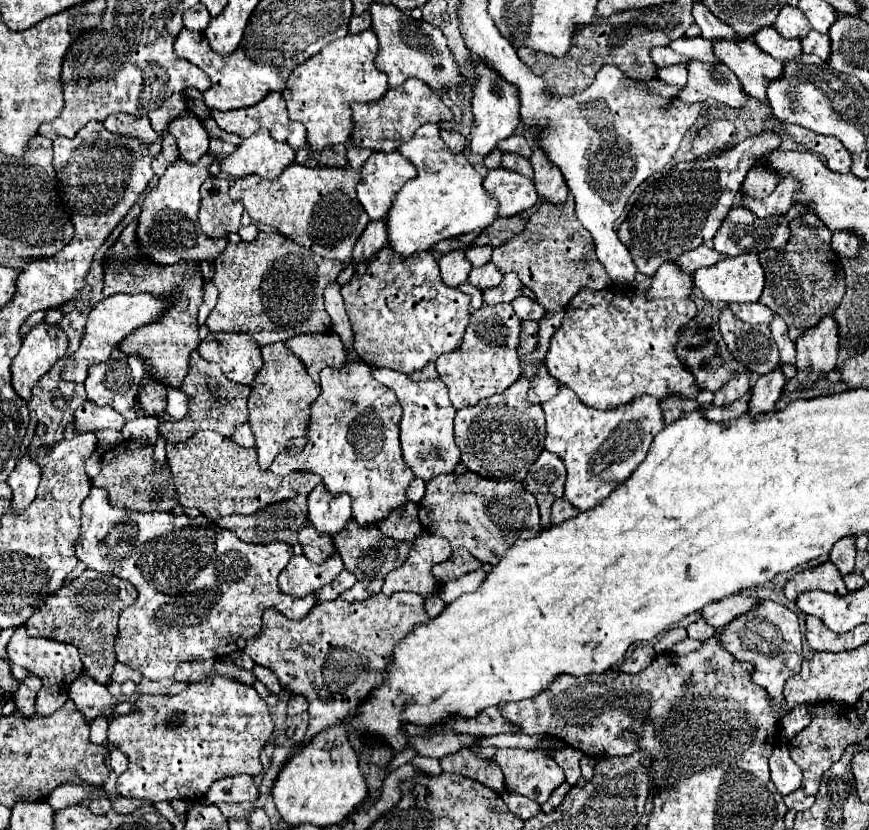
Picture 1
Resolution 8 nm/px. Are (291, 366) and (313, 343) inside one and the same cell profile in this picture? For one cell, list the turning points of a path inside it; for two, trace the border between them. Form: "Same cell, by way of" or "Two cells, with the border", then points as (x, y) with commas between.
Two cells, with the border (286, 342), (288, 348), (295, 352), (305, 364), (311, 379), (316, 384), (319, 384)

